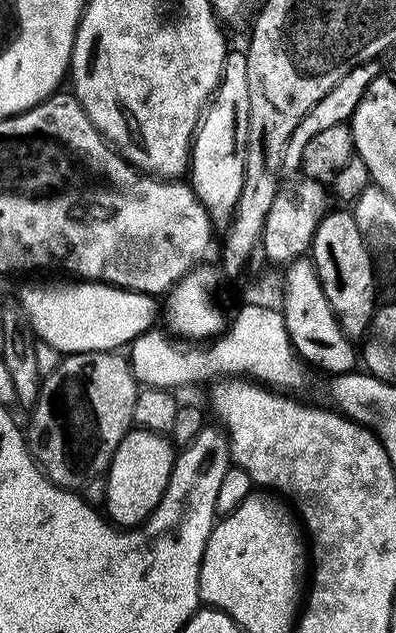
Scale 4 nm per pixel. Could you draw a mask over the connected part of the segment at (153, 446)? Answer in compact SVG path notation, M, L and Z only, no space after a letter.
M130 429L123 441L119 441L119 449L115 449L108 472L104 476L104 514L122 529L140 527L147 517L151 517L159 501L163 501L163 493L167 493L174 458L174 444L164 434L144 429Z

